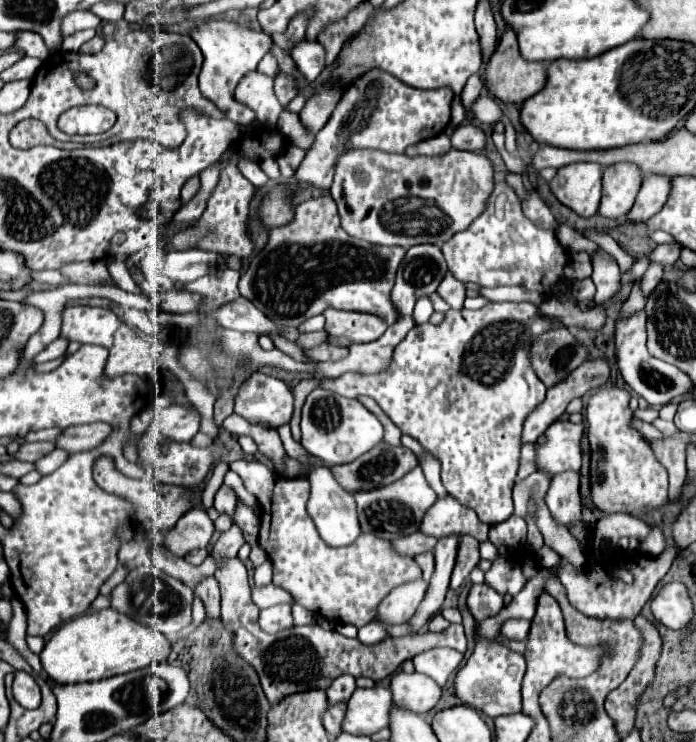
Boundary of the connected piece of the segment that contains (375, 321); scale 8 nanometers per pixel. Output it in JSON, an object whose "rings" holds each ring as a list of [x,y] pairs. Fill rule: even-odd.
{"rings":[[[327,308],[323,316],[327,318],[325,324],[327,334],[347,336],[351,342],[373,342],[387,330],[385,320],[367,312]]]}

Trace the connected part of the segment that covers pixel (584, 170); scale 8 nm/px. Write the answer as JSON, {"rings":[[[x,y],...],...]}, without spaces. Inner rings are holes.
{"rings":[[[577,162],[557,170],[549,182],[555,198],[583,218],[597,214],[601,200],[601,166],[593,162]]]}

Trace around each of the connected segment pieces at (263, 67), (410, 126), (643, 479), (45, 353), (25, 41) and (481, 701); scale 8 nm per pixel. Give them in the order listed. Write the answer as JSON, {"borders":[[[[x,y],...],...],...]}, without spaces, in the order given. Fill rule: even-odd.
{"borders":[[[[267,54],[267,56],[259,62],[257,70],[263,72],[263,74],[267,74],[267,76],[275,76],[275,72],[277,72],[277,60],[273,60],[273,56]]],[[[373,68],[373,72],[365,72],[357,84],[349,86],[325,128],[315,136],[315,144],[307,150],[295,178],[307,180],[315,188],[327,192],[333,182],[333,168],[337,164],[337,156],[341,156],[341,148],[369,148],[401,154],[419,140],[441,134],[451,120],[453,96],[451,88],[419,90],[377,68]]],[[[601,388],[597,390],[587,404],[587,436],[591,442],[591,508],[601,510],[605,514],[643,514],[645,510],[655,510],[667,504],[667,470],[657,462],[647,442],[629,428],[633,412],[627,408],[629,392],[623,388]]],[[[59,336],[59,338],[53,340],[45,350],[41,350],[41,352],[33,358],[33,362],[35,362],[35,364],[41,364],[41,362],[47,362],[47,360],[59,358],[59,356],[65,354],[67,346],[69,346],[69,340],[61,340],[61,336]]],[[[17,32],[17,44],[15,46],[33,58],[45,60],[49,56],[49,50],[45,48],[41,36],[37,36],[35,32]]],[[[481,640],[475,644],[473,654],[469,660],[457,670],[455,674],[455,696],[469,704],[471,708],[477,708],[485,712],[489,718],[497,718],[503,714],[515,714],[521,712],[521,680],[525,674],[525,658],[519,652],[509,650],[505,644],[495,640]]]]}

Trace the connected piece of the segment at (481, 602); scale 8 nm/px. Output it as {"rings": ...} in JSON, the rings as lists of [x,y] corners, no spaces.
{"rings":[[[473,584],[467,596],[467,608],[473,614],[473,618],[479,622],[483,618],[495,616],[501,610],[501,598],[495,594],[493,588],[485,584]]]}

